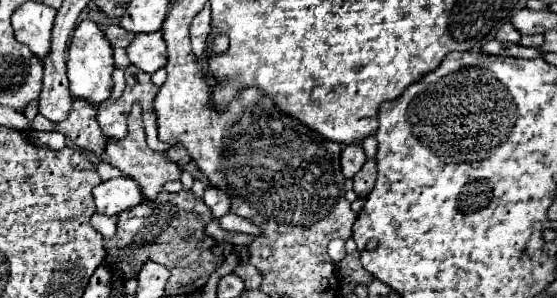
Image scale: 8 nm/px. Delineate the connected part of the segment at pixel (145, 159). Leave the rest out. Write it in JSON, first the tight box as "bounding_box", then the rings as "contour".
{"bounding_box":[106,106,180,202],"contour":[[[138,106],[132,108],[130,116],[128,116],[128,136],[124,140],[108,140],[106,144],[106,160],[116,166],[124,176],[132,178],[140,190],[146,202],[154,202],[156,196],[164,190],[164,184],[168,180],[180,180],[180,172],[178,166],[170,160],[166,160],[162,156],[162,152],[154,152],[146,146],[146,135],[142,120],[142,110],[138,110]]]}

